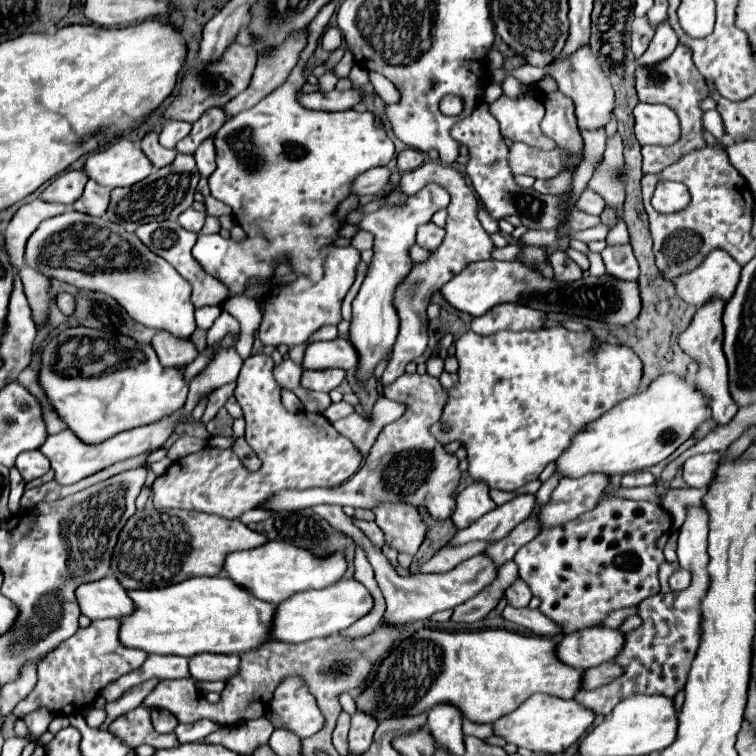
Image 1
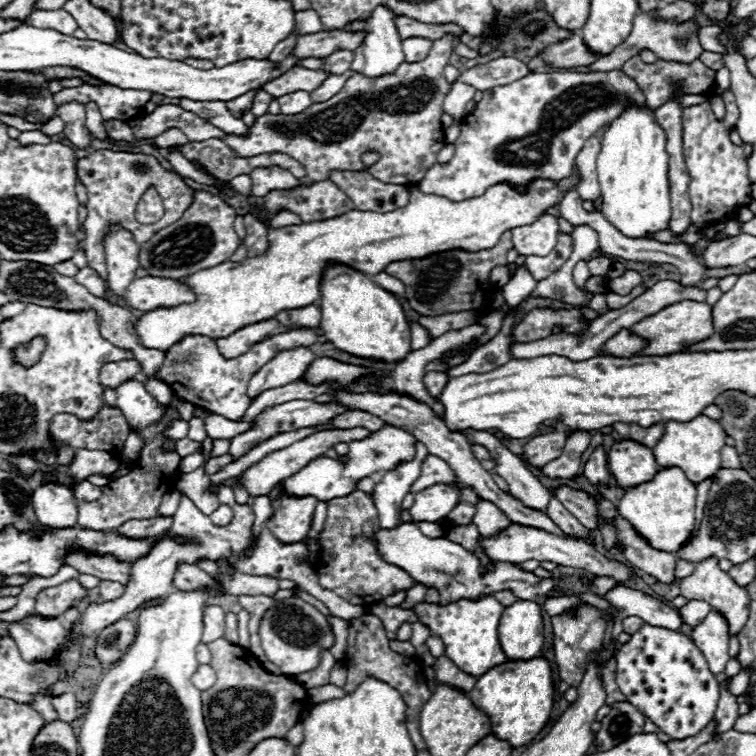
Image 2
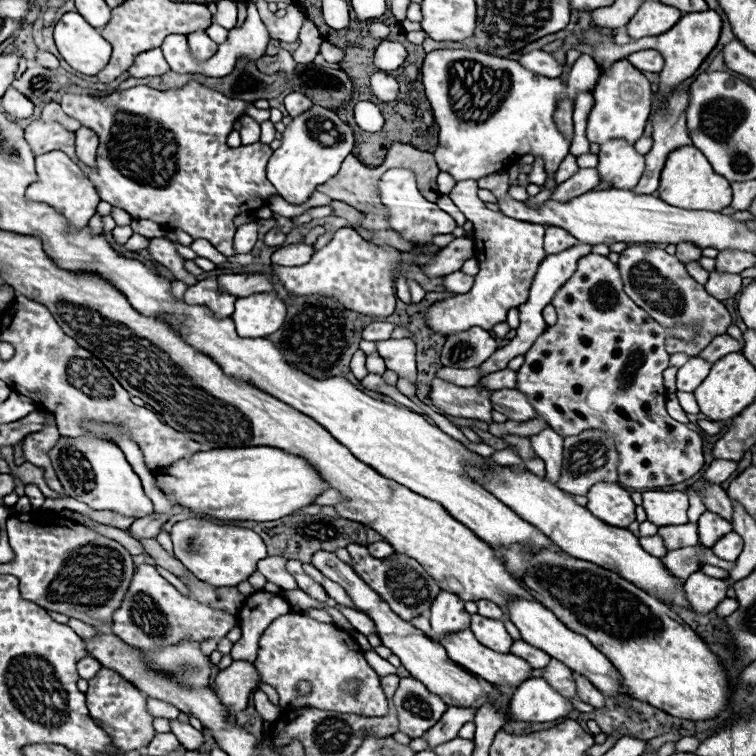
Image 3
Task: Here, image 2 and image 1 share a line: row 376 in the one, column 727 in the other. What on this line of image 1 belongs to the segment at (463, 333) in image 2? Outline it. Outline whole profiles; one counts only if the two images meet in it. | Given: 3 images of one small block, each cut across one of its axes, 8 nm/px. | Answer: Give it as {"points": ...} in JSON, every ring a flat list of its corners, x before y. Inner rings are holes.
{"points":[[712,298,708,304,700,306,696,310,696,316,692,318,692,324,686,328,686,332,680,336,680,348,698,362,698,372,694,376,694,388,702,392,710,400,712,408,712,418,718,424,728,424,732,416,738,412,736,402,732,400,728,392,728,362,722,350,722,340,724,340,724,324,722,324,722,312,724,312,724,300]]}

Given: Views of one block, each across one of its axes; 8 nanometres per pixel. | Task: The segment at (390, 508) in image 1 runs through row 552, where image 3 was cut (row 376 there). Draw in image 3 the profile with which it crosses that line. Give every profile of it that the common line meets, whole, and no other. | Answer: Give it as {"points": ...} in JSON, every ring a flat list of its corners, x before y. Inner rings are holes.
{"points":[[410,338,378,340,376,348,388,370,394,370,398,376,408,376,412,382,416,382,416,344]]}

